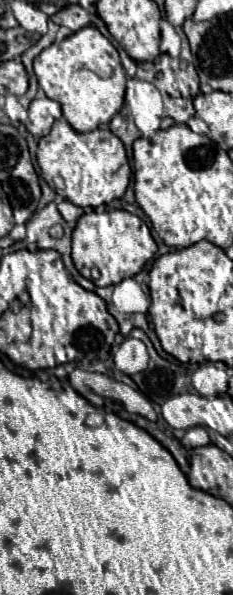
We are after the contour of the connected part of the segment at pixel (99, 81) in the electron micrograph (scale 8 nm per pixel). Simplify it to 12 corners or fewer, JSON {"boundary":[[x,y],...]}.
{"boundary":[[93,26],[35,58],[77,132],[123,106],[127,74]]}

